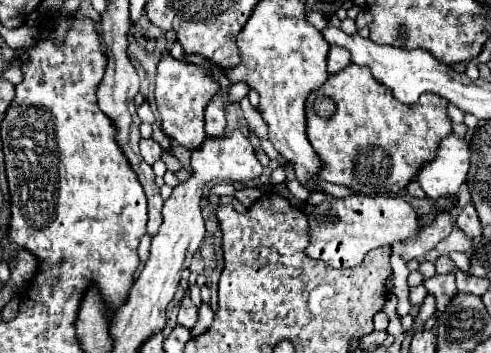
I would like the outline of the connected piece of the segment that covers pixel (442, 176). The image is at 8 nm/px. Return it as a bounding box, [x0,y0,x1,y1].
[416,134,470,198]

